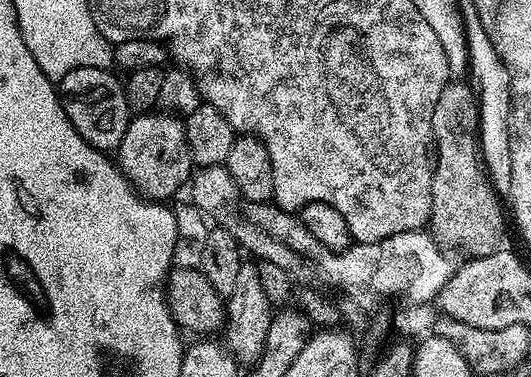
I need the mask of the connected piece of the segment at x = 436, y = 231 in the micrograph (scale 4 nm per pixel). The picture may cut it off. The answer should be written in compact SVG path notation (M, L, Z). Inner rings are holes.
M462 78L451 79L436 98L432 110L432 144L436 149L432 178L432 206L428 231L439 246L459 248L467 257L487 256L503 247L502 235L508 226L504 204L494 191L486 166L482 163L482 145L478 135L478 97Z

